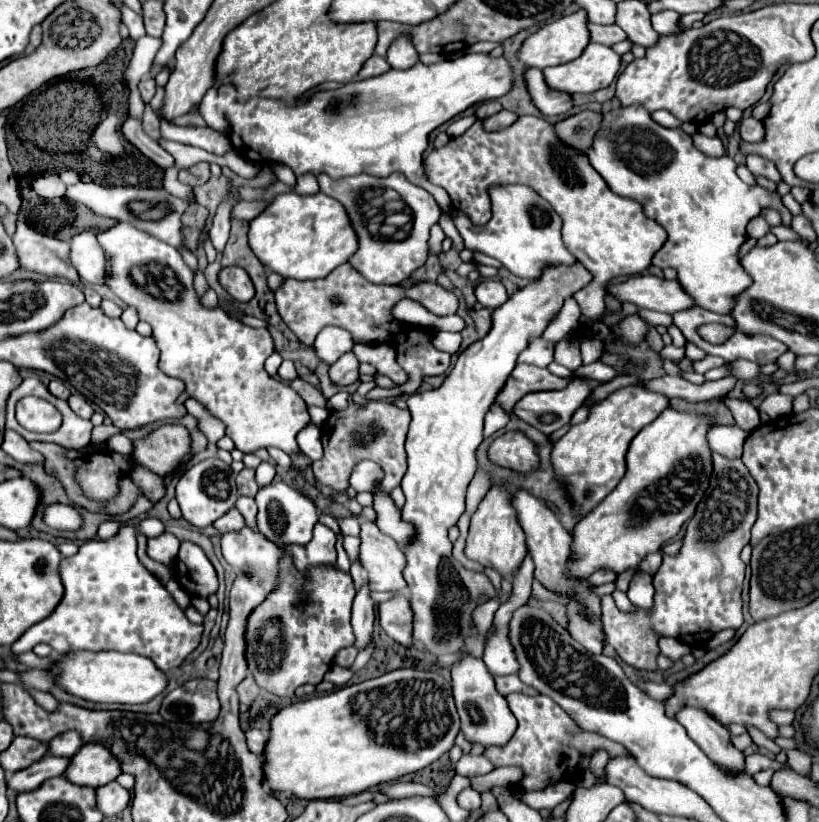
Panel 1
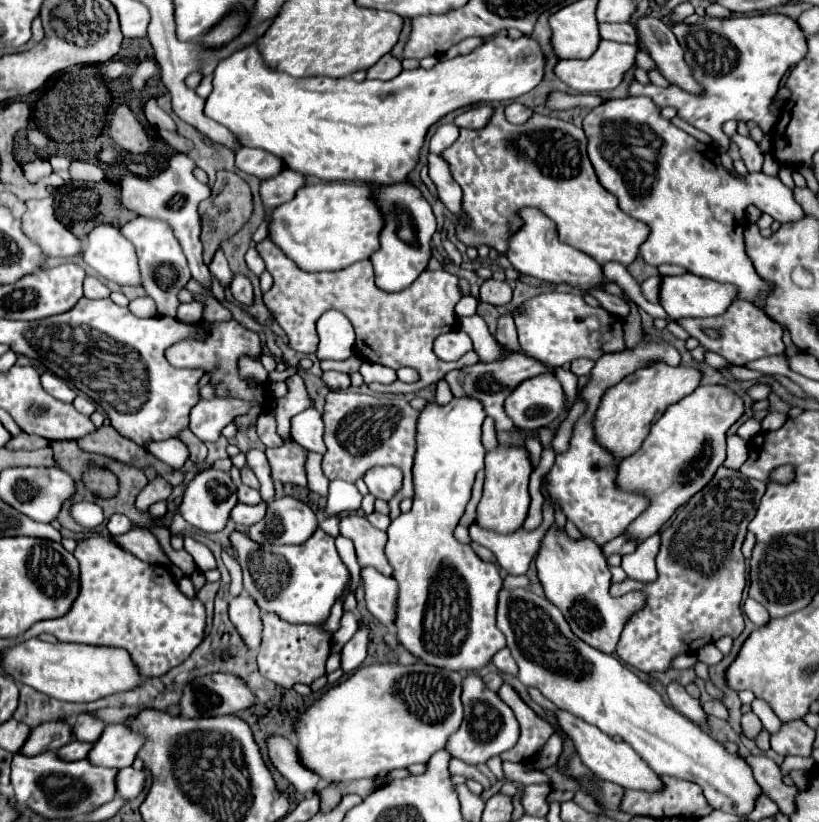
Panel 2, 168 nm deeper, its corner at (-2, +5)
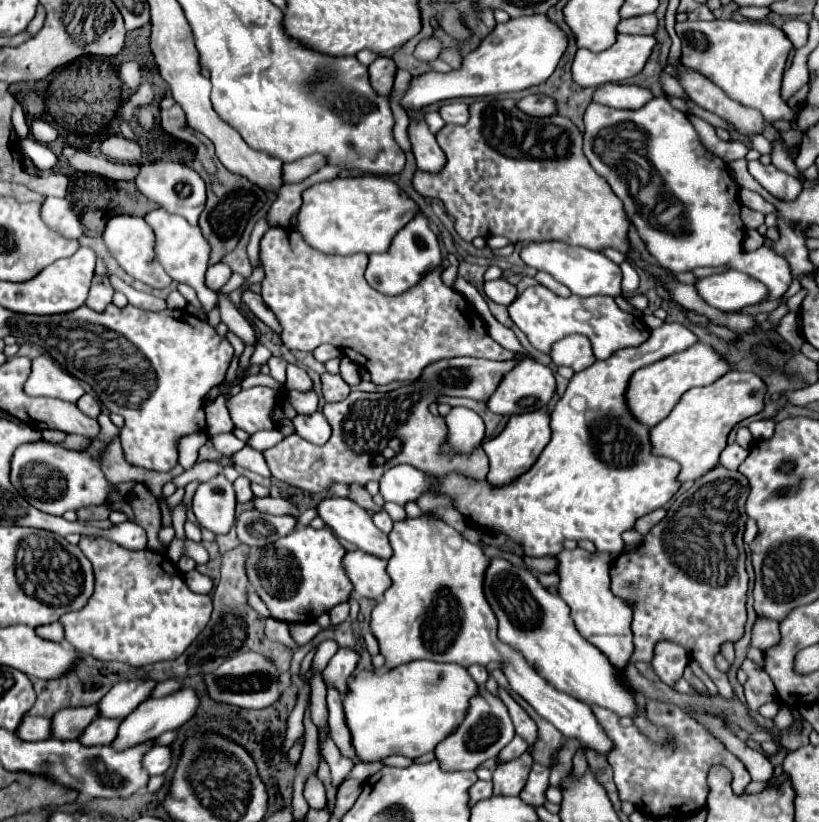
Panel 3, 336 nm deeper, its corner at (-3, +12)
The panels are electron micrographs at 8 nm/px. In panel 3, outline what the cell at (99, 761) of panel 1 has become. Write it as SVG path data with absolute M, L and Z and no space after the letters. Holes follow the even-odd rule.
M191 686L179 688L177 692L163 696L163 698L149 698L135 712L123 718L117 740L113 742L113 748L129 748L129 744L139 744L141 740L157 738L167 730L177 730L179 726L183 726L185 722L189 722L195 716L197 708L199 708L199 694Z

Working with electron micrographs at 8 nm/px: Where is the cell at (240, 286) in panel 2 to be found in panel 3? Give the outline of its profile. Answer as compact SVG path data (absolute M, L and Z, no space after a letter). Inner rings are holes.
M245 290L243 292L243 302L249 306L249 310L263 322L263 324L267 324L273 332L281 332L281 326L279 326L279 322L277 322L277 318L273 316L273 312L267 308L267 304L263 302L263 298L259 296L259 294L253 294L251 290Z

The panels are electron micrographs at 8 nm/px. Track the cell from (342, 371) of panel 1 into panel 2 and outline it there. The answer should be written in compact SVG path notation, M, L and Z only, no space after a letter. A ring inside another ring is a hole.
M326 371L322 375L322 379L330 389L348 389L350 387L350 375L342 373L342 371Z

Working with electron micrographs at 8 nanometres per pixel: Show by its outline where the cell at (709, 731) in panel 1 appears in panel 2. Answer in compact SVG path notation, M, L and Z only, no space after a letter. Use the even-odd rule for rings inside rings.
M670 683L670 685L666 687L666 691L668 691L668 697L670 697L672 707L674 707L678 713L682 713L684 717L688 717L688 719L694 721L696 725L706 725L706 723L708 723L708 715L702 711L700 701L694 699L694 697L690 697L690 695L684 691L682 685Z

